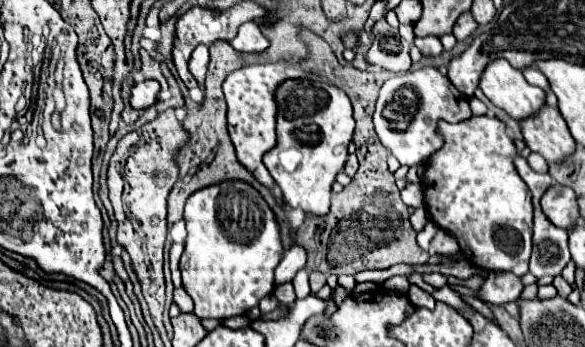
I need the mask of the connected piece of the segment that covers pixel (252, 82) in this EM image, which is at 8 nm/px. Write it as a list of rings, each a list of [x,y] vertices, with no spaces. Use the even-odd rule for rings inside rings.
[[[280,61],[280,63],[268,63],[268,65],[252,65],[252,67],[234,71],[226,77],[222,87],[226,103],[228,103],[228,131],[236,147],[238,161],[244,167],[248,167],[256,175],[256,179],[264,183],[266,187],[276,187],[274,179],[270,177],[268,169],[262,163],[262,155],[276,145],[274,89],[284,79],[300,79],[300,77],[304,77],[304,71],[296,63]]]

